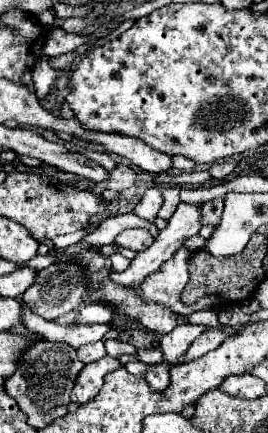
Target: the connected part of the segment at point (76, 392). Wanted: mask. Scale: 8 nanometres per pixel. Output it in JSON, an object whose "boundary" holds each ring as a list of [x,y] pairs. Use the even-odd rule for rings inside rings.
{"boundary":[[[102,357],[100,361],[88,363],[82,367],[82,371],[76,377],[76,385],[72,389],[72,401],[78,403],[86,403],[90,399],[94,399],[104,383],[104,375],[108,375],[110,371],[118,369],[122,363],[118,359],[112,357]]]}

